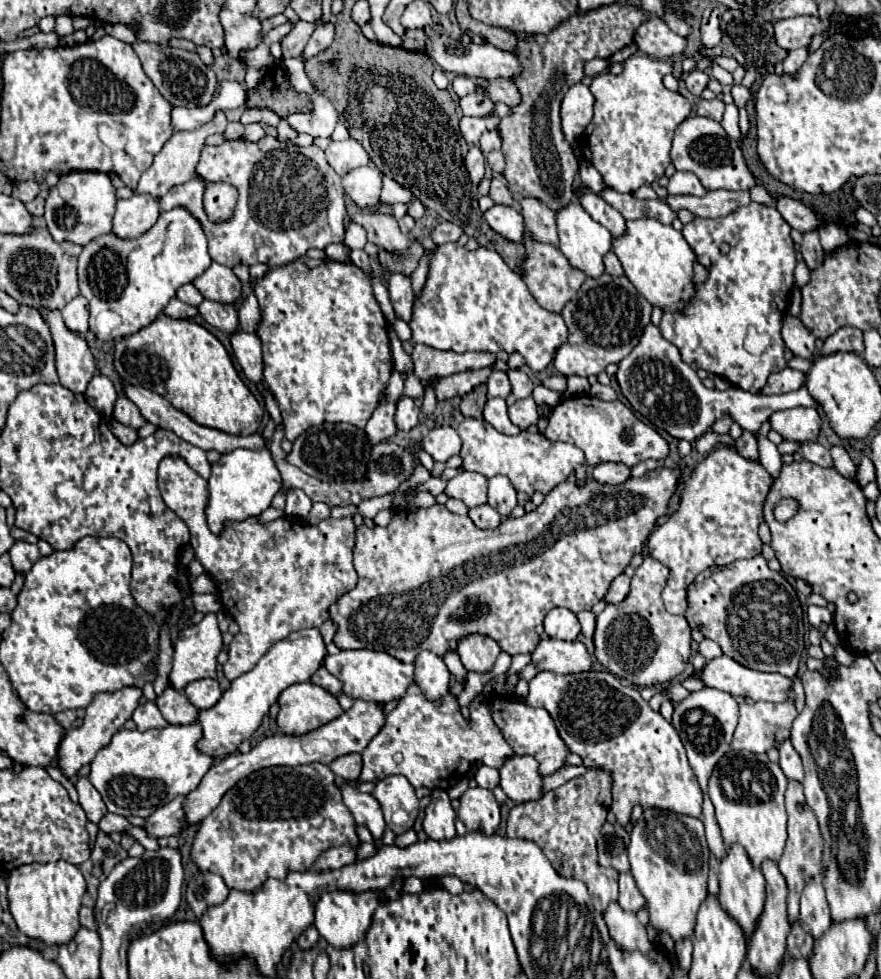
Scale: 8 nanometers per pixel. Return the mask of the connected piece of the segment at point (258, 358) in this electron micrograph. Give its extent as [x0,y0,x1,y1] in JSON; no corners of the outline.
[230,330,262,384]

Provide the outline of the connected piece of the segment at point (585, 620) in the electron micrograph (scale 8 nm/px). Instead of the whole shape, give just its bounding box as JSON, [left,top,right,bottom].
[576,610,596,638]

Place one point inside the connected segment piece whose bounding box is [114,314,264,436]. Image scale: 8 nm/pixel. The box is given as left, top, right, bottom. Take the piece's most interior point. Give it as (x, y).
(182, 361)

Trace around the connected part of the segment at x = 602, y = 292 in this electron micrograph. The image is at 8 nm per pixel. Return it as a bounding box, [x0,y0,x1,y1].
[556,272,652,376]

